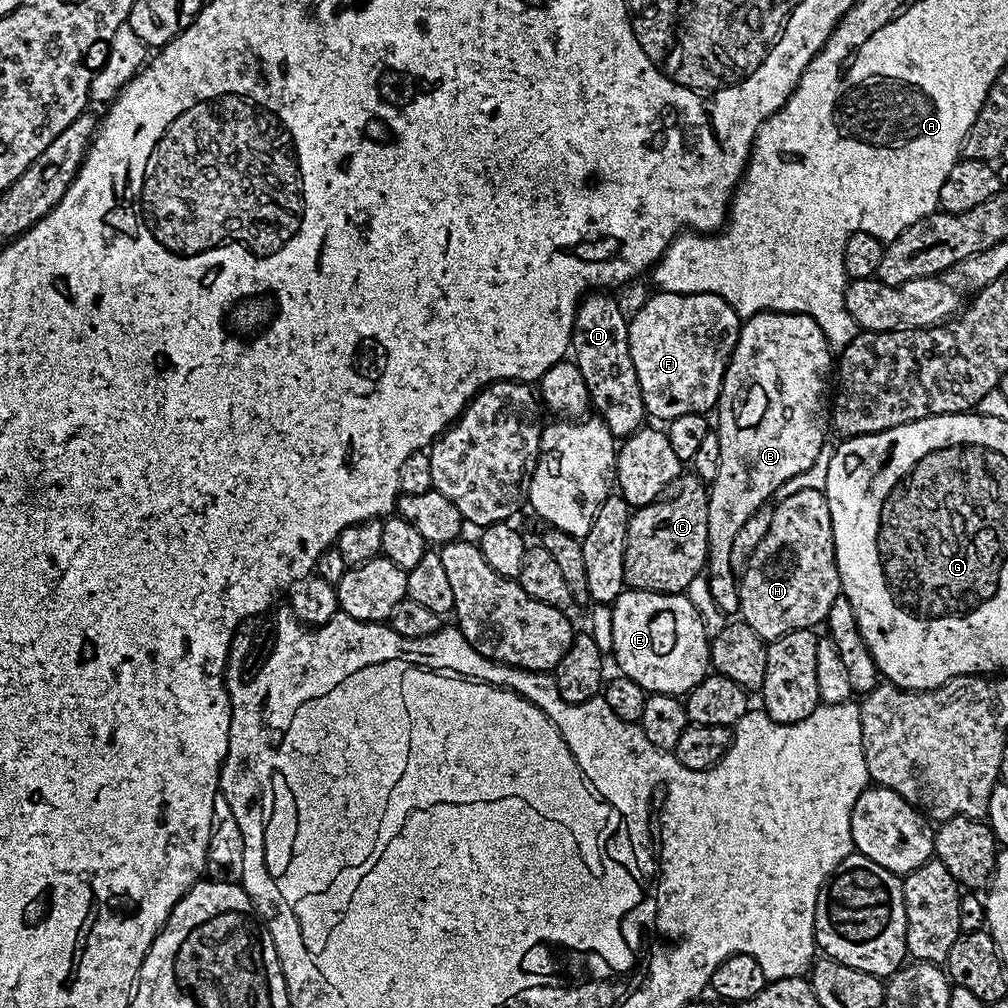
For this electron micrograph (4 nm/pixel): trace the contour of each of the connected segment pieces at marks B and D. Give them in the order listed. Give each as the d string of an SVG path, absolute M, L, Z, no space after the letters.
M756 312L741 323L738 342L734 346L732 356L729 358L728 365L724 371L724 381L720 387L720 399L714 409L714 415L716 415L716 420L714 416L714 431L718 442L722 446L722 462L718 466L718 474L710 482L710 491L708 493L708 562L706 572L710 594L714 594L714 602L720 607L721 612L725 614L731 614L731 612L736 614L740 611L738 576L730 566L730 546L734 546L734 537L738 535L738 530L742 530L742 526L746 523L746 518L750 518L750 514L754 514L754 510L765 507L769 503L768 499L771 501L775 497L776 491L787 480L802 474L806 470L810 470L810 466L814 466L814 462L820 458L820 451L826 447L824 432L820 429L816 416L822 415L823 412L825 415L824 383L827 382L828 375L831 372L833 375L834 356L828 347L826 334L822 334L822 330L818 326L818 322L814 322L814 318L810 318L806 314L798 314L797 312Z
M596 290L591 294L585 295L583 299L581 299L580 303L576 306L576 317L574 318L574 326L572 327L572 342L570 345L570 356L573 361L575 361L578 370L581 371L582 378L585 379L586 390L589 391L589 401L591 407L596 412L595 415L599 417L599 419L604 421L604 424L607 428L612 431L613 436L617 438L623 438L628 436L632 432L637 432L640 428L645 427L646 424L646 413L644 410L644 399L642 398L642 390L638 386L638 374L634 370L634 358L630 358L630 342L628 341L628 322L629 317L624 316L624 312L620 309L620 304L618 301L612 297L612 294L609 294L604 290Z

